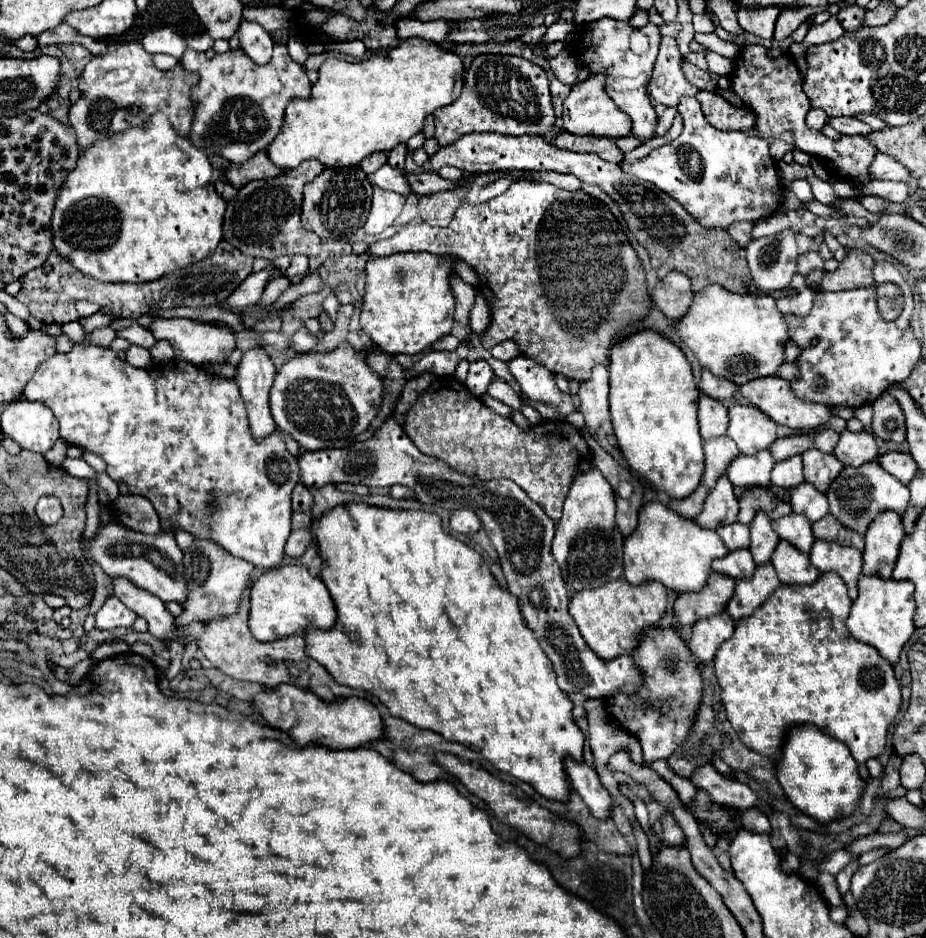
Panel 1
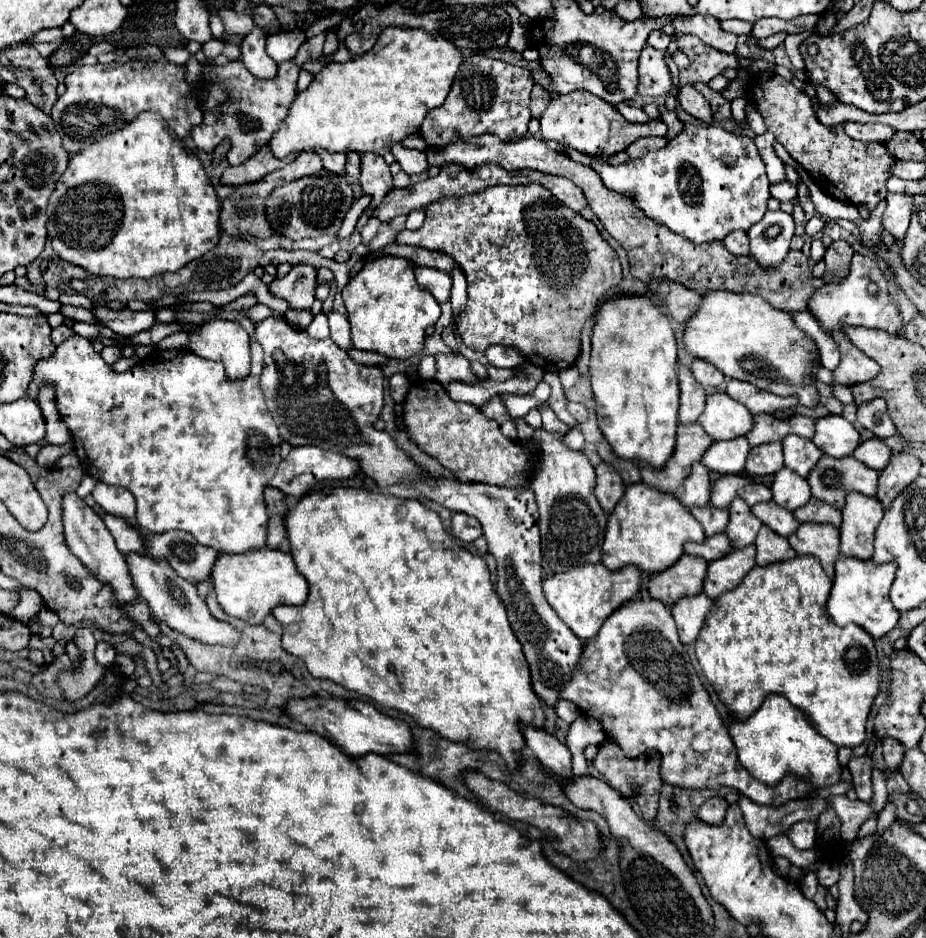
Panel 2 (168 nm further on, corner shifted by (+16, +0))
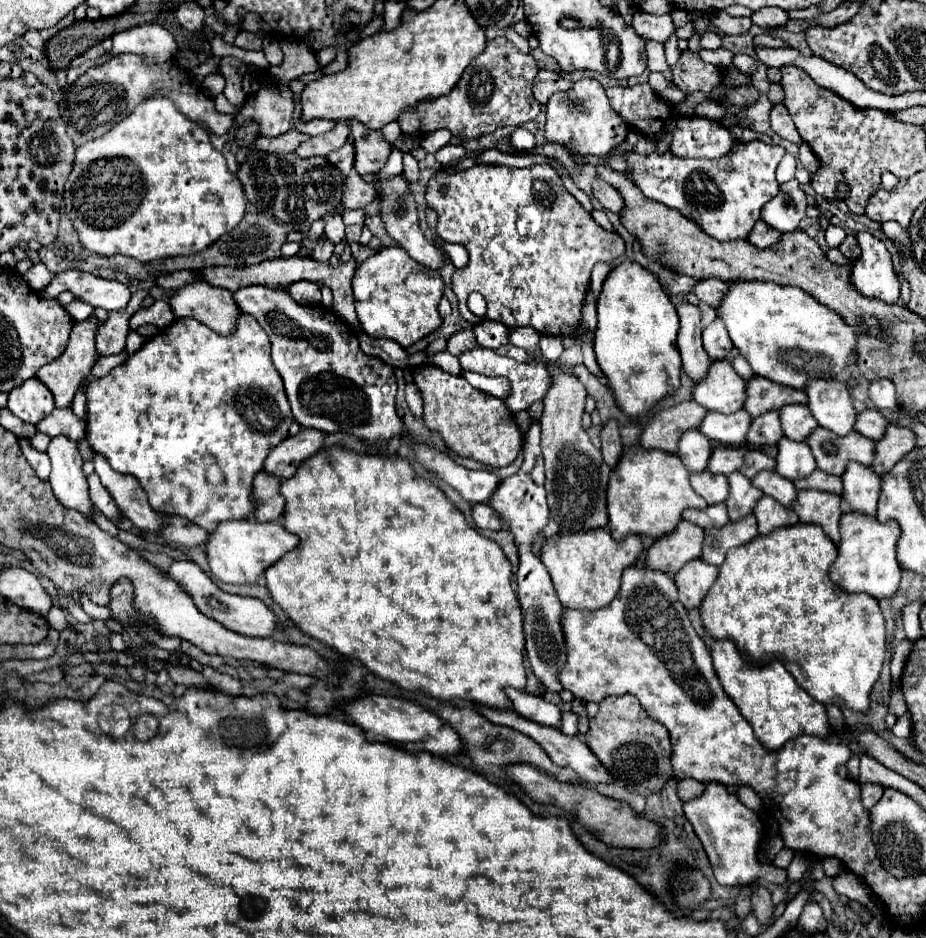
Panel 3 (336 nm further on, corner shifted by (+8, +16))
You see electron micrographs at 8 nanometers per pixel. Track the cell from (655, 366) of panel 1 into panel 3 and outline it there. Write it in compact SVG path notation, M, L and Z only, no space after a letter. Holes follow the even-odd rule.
M638 262L618 264L598 296L596 360L608 378L616 406L630 420L650 416L656 404L680 388L680 352L676 346L678 314L658 278Z

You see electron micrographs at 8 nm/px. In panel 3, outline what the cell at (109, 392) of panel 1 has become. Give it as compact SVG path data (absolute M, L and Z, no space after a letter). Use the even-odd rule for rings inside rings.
M240 314L238 330L232 336L220 336L214 330L206 328L204 324L200 324L192 318L176 318L168 328L164 328L156 336L148 338L138 352L134 352L126 358L124 364L112 368L102 378L88 382L84 394L86 394L86 440L92 446L92 450L96 454L102 454L116 472L132 474L146 490L146 494L150 498L150 506L154 510L158 510L162 514L184 516L184 518L196 522L198 526L206 528L208 532L216 532L216 528L222 522L248 520L254 514L256 500L252 496L252 480L254 480L256 472L262 470L262 464L264 464L268 452L272 448L276 448L276 444L280 444L282 440L288 438L288 428L294 422L290 404L288 404L288 398L286 398L286 392L282 386L282 378L270 360L270 340L268 340L266 332L260 328L260 324L250 314ZM214 464L222 472L222 482L218 482L218 484L212 484L206 480L206 472Z

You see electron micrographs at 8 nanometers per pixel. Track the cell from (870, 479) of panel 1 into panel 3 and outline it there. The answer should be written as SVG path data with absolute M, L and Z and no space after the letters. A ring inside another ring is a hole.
M816 428L806 442L812 448L818 468L836 476L842 476L850 462L872 466L872 456L876 454L876 444L856 432L836 436L826 428Z

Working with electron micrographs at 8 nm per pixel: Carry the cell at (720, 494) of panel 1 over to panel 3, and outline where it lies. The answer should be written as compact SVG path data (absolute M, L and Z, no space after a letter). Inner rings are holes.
M688 430L680 438L678 456L688 472L704 472L712 456L712 444L700 430Z

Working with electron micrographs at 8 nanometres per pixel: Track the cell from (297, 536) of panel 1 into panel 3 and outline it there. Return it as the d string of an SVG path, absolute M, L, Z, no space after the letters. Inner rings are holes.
M260 470L254 478L256 498L256 520L258 522L280 522L284 516L284 496L280 494L282 480L276 480L270 472Z

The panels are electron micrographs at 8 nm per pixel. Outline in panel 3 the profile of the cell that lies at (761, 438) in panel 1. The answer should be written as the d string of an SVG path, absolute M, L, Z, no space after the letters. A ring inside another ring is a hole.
M718 360L710 366L708 376L694 384L694 400L706 410L716 410L722 414L738 412L744 408L746 382L728 362Z

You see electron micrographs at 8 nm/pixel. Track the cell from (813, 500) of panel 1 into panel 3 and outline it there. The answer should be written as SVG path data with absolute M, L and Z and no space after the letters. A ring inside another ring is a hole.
M780 440L778 444L778 458L776 458L776 472L794 482L798 478L810 476L816 470L816 460L812 456L812 450L806 442L794 442L794 440Z

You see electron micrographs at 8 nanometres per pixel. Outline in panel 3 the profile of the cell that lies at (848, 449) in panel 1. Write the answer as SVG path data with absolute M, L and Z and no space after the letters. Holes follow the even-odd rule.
M812 380L806 386L808 408L820 426L848 436L856 424L856 410L848 388L836 380Z

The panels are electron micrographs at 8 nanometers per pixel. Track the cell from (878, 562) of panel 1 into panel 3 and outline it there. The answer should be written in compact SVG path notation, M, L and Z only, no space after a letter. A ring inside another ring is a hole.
M848 464L842 482L842 512L856 512L876 518L876 506L880 500L880 476L876 476L876 472L872 472L868 466Z

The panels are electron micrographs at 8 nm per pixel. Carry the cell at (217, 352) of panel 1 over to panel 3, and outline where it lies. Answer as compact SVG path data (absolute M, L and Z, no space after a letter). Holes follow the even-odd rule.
M66 270L54 276L42 292L36 292L42 300L56 298L60 292L70 290L76 298L88 302L94 308L104 308L108 312L124 310L130 302L130 288L118 280L106 280L96 274L86 274L80 270Z

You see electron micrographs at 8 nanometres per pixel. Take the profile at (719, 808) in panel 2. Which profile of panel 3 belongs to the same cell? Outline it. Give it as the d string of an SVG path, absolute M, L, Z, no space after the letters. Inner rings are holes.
M678 780L678 796L684 802L702 796L704 790L706 790L706 784L702 784L702 782L696 782L696 780Z

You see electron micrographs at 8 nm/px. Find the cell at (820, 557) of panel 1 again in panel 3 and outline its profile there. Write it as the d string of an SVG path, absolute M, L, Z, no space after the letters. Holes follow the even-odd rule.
M802 490L802 492L798 492L798 498L792 504L792 508L798 514L802 524L820 526L824 530L824 534L834 544L838 544L840 542L838 522L840 522L840 516L842 516L840 502L842 502L842 498L838 494Z

